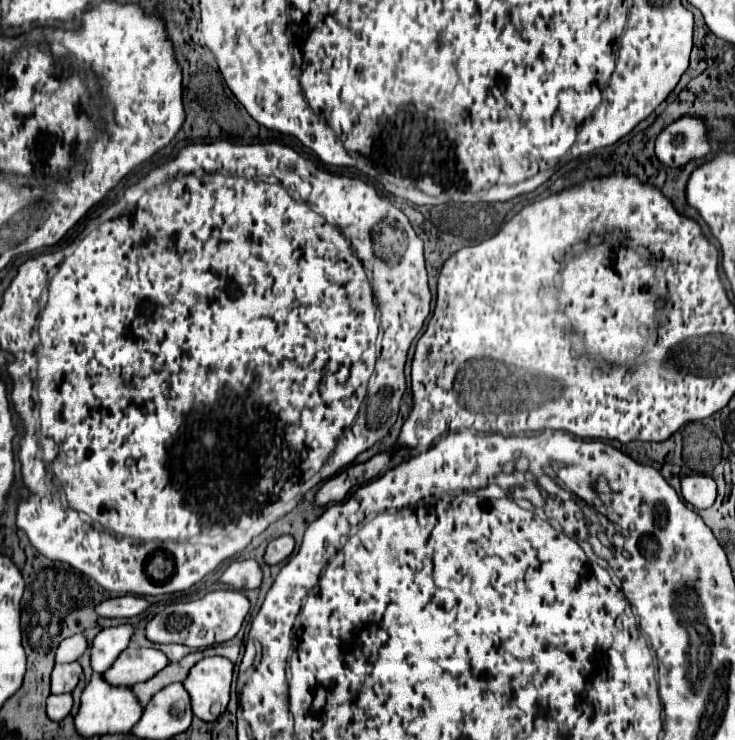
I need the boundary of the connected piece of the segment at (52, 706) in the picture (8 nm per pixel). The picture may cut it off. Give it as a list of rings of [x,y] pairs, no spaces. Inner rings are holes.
[[[60,694],[60,696],[50,696],[48,704],[46,704],[46,714],[50,716],[50,720],[62,720],[70,714],[72,710],[72,696],[70,694]]]

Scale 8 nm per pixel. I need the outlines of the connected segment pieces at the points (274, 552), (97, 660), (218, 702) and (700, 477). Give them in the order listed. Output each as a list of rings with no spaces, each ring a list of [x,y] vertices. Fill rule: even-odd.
[[[280,536],[272,542],[268,542],[268,548],[264,552],[264,564],[274,566],[282,560],[286,560],[294,550],[294,538],[292,536]]]
[[[130,624],[116,626],[116,628],[104,628],[96,634],[96,638],[90,644],[90,666],[94,672],[108,670],[114,660],[120,656],[122,650],[128,648],[130,636],[134,628]]]
[[[202,658],[182,682],[192,700],[192,712],[204,722],[214,722],[228,706],[234,664],[226,658]]]
[[[688,474],[682,480],[682,496],[696,510],[710,508],[716,502],[716,482],[706,474]]]

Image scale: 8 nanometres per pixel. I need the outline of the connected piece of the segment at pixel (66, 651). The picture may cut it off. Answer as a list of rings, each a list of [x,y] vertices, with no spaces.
[[[74,634],[66,640],[62,640],[62,644],[56,650],[56,664],[64,664],[64,662],[76,662],[82,652],[88,648],[88,642],[82,634]]]

